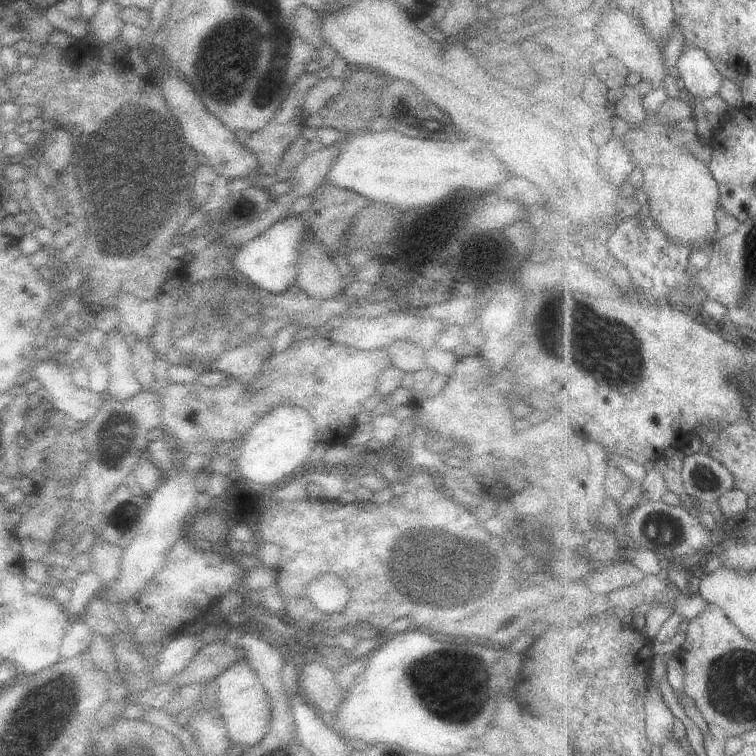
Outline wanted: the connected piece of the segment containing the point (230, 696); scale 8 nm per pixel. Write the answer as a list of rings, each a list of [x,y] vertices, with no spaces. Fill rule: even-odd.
[[[236,662],[230,670],[226,670],[218,680],[218,710],[226,722],[228,738],[232,738],[232,746],[240,744],[244,750],[262,742],[264,734],[270,728],[270,698],[264,694],[262,684],[258,682],[256,672],[248,662]]]

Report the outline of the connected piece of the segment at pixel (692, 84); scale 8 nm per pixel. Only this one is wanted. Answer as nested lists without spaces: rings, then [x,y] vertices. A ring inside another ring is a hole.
[[[684,46],[676,73],[681,74],[680,84],[691,96],[697,98],[713,97],[720,94],[725,74],[706,50]]]

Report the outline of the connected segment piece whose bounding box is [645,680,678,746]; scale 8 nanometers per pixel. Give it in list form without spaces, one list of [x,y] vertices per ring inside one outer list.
[[[650,680],[650,688],[646,701],[648,734],[652,742],[664,744],[670,734],[674,734],[673,728],[678,720],[672,712],[672,708],[666,704],[660,689]]]

